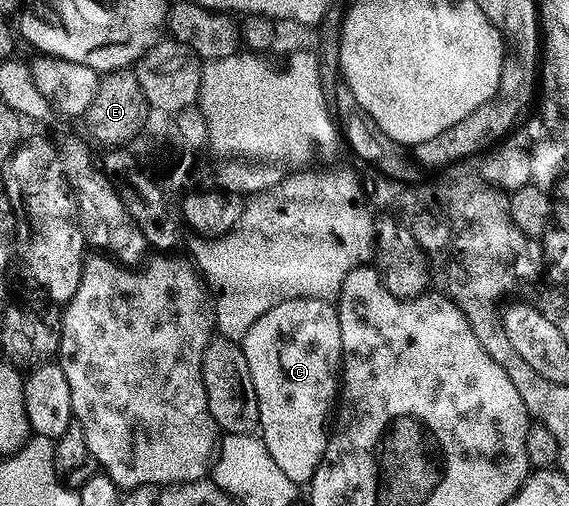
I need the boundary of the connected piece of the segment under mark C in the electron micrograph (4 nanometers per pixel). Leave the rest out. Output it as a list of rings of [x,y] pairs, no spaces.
[[[325,299],[281,301],[249,325],[241,346],[257,389],[258,434],[265,449],[289,481],[310,484],[327,448],[329,420],[341,386],[343,346],[336,304]]]

